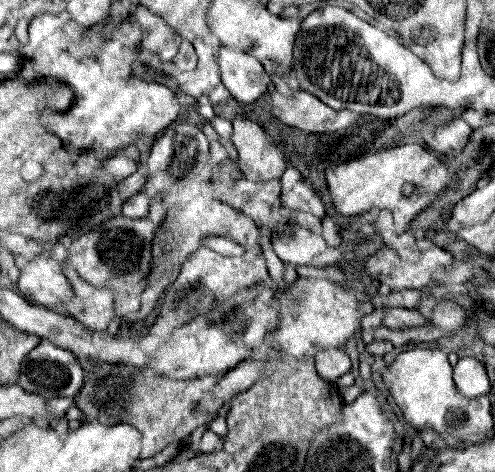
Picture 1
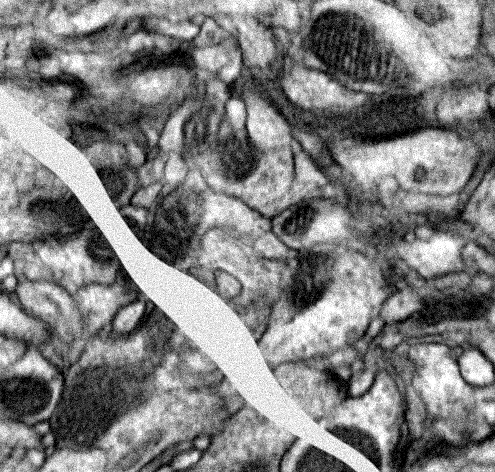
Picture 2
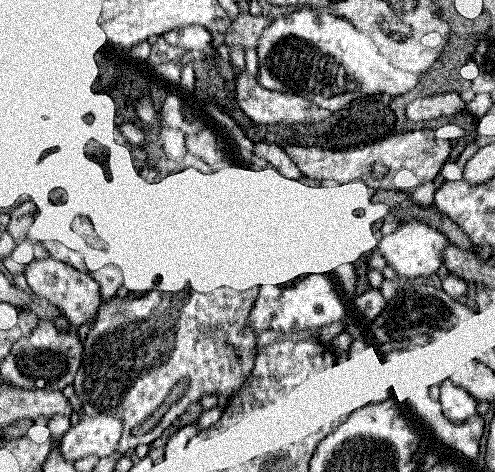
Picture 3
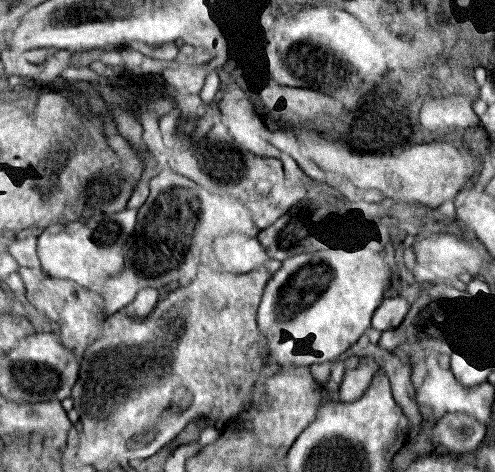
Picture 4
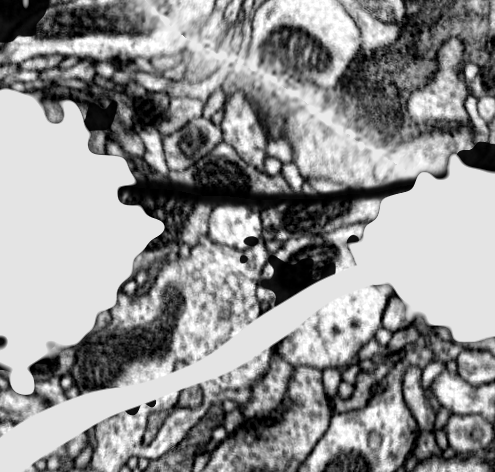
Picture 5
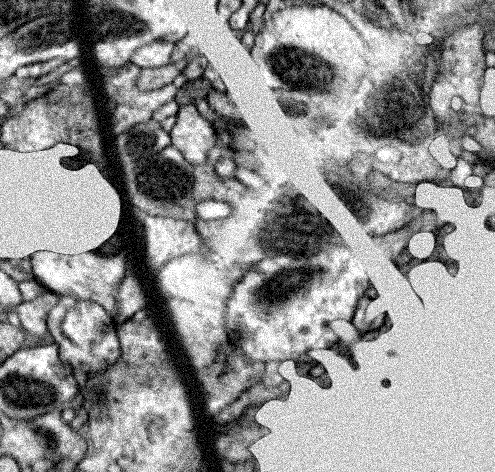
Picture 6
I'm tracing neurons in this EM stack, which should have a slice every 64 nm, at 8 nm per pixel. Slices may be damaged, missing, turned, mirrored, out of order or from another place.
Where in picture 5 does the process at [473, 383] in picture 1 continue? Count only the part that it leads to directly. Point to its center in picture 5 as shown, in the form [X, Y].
[477, 367]

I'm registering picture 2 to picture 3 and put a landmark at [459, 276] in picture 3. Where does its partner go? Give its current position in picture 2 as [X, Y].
[489, 274]

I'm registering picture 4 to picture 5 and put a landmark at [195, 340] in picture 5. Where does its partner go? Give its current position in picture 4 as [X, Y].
[195, 359]

